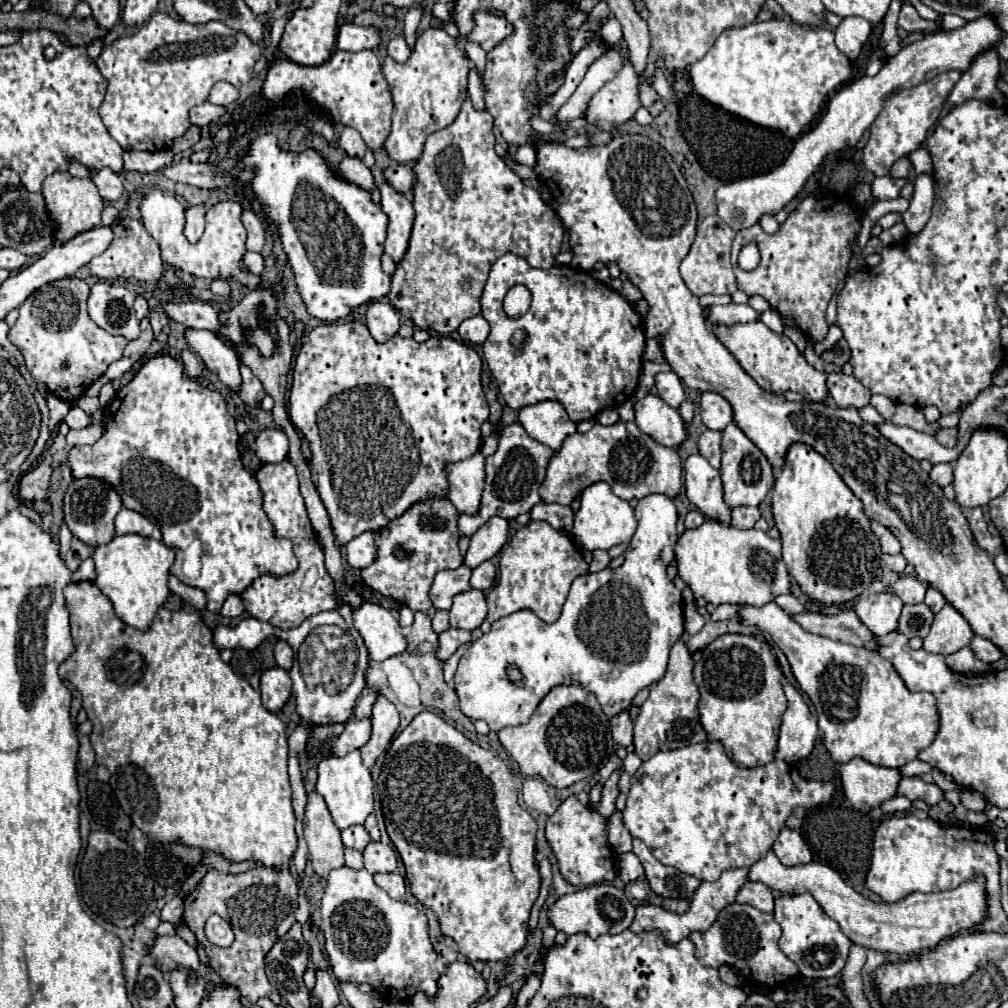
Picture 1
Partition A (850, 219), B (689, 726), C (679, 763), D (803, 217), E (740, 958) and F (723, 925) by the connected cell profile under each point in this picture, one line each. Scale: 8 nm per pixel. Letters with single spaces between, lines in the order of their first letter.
A D
B
C
E F

